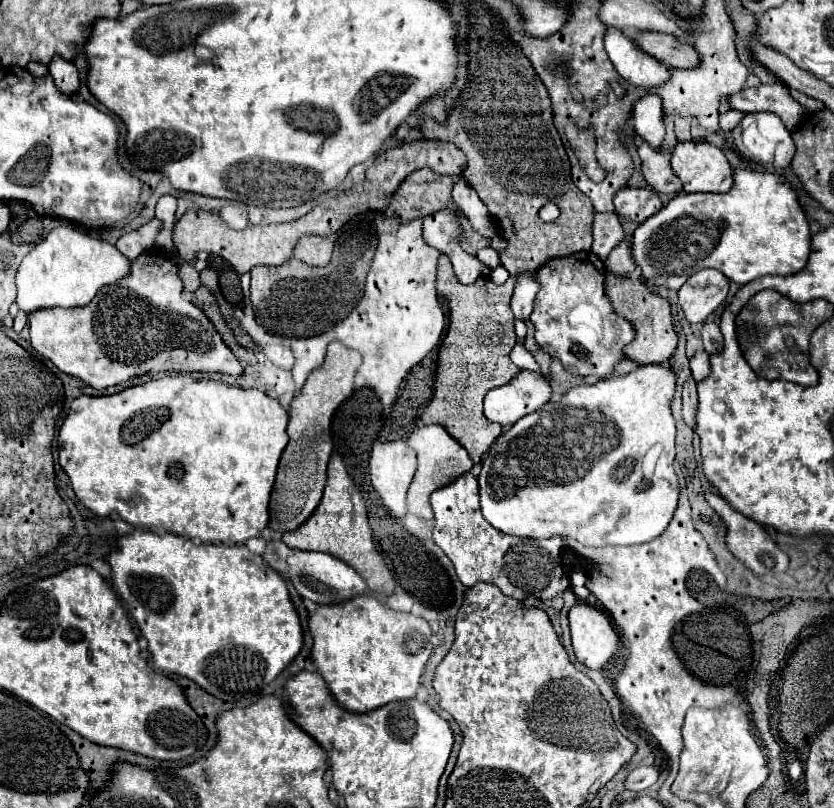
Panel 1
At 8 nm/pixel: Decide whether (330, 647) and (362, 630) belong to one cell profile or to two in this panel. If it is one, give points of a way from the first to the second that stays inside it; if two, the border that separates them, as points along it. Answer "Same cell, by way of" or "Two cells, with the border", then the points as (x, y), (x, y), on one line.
Same cell, by way of (338, 647)

